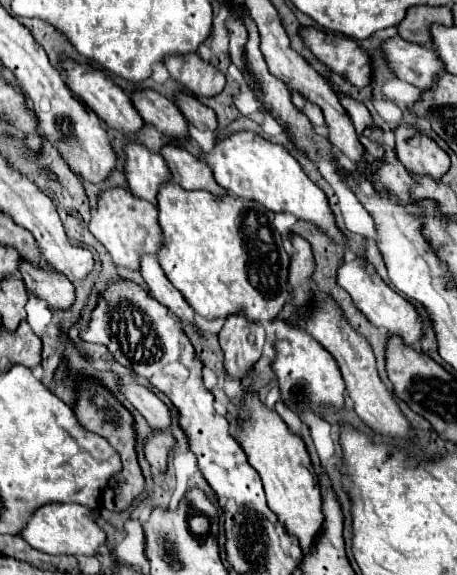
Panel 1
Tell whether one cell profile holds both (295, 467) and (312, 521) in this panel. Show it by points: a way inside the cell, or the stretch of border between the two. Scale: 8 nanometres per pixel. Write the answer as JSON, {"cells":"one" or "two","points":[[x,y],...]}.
{"cells":"one","points":[[298,495]]}

